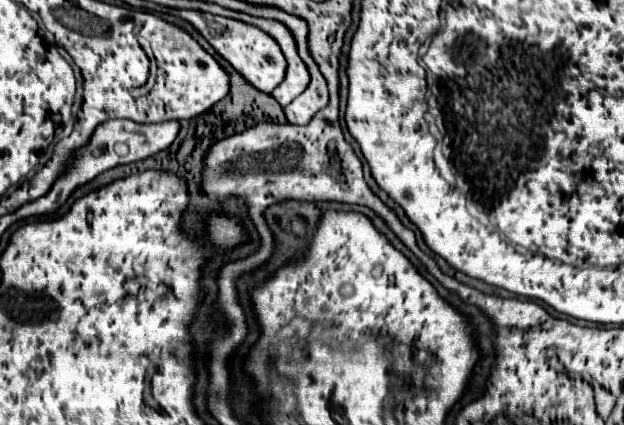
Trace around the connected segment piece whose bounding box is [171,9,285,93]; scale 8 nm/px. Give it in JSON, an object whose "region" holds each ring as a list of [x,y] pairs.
{"region":[[[173,9],[171,13],[191,23],[195,31],[201,33],[203,39],[215,49],[215,53],[223,57],[257,91],[269,93],[271,87],[277,87],[277,83],[281,83],[281,79],[285,77],[285,59],[281,57],[281,49],[261,29],[253,25],[245,25],[243,21],[225,19],[225,17],[217,17],[217,15],[209,15],[201,11],[175,11]]]}

